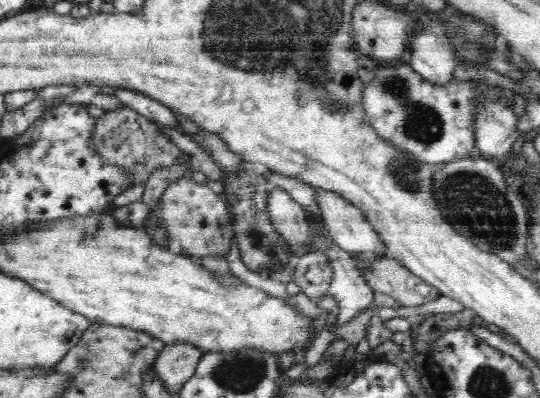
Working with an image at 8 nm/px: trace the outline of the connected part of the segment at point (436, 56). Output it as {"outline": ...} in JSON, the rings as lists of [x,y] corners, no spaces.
{"outline":[[[435,28],[420,30],[412,40],[412,60],[410,65],[415,74],[424,80],[446,86],[454,78],[456,57],[450,39]]]}

